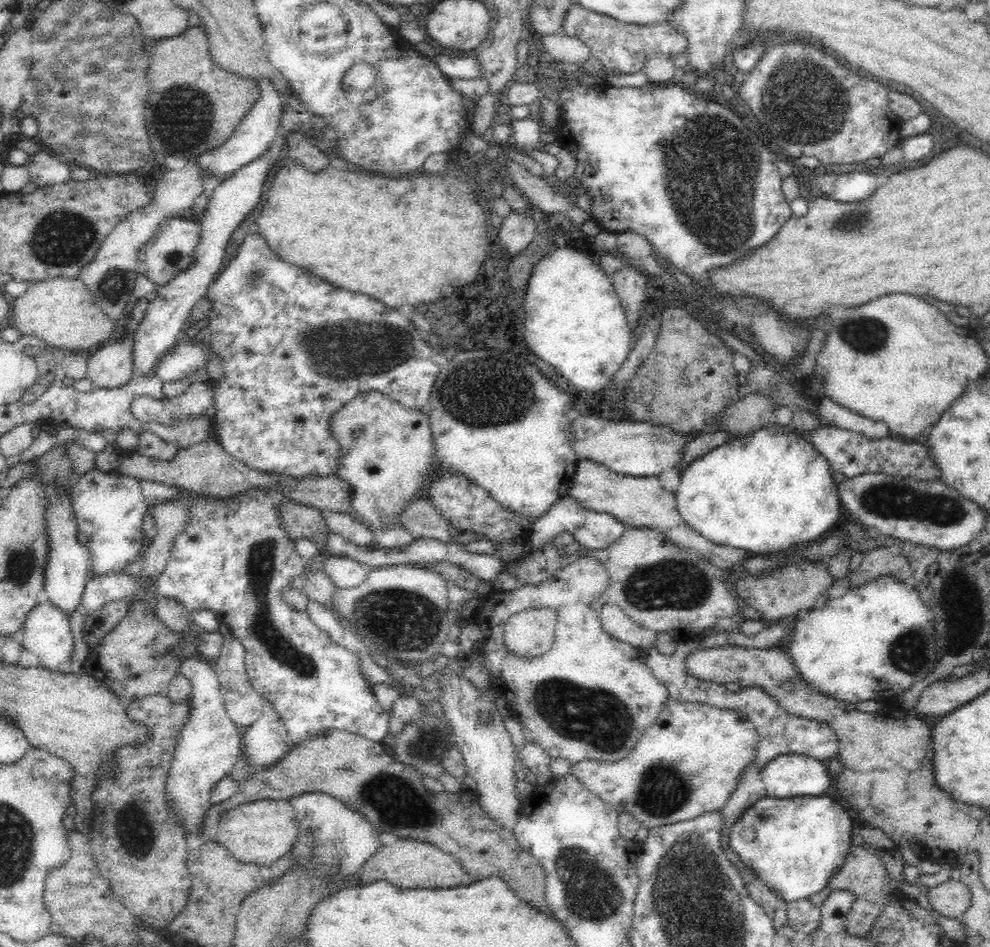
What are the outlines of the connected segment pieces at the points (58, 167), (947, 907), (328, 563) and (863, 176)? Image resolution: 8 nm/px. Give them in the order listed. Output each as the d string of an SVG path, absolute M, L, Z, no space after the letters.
M49 150L29 155L28 162L25 165L29 170L31 182L39 187L62 184L70 180L71 165Z
M948 880L943 884L928 888L926 896L932 910L946 918L958 918L968 910L971 892L961 881Z
M328 555L324 559L325 573L338 589L360 586L374 567L345 555Z
M856 170L856 172L840 172L835 174L835 185L830 198L838 202L858 202L874 194L878 188L878 179L876 171Z

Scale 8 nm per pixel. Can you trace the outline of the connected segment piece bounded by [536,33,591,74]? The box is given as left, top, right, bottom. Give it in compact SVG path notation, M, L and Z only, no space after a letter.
M564 34L536 35L536 40L540 40L557 62L562 61L568 64L576 64L583 74L583 66L591 56L590 49L578 38Z

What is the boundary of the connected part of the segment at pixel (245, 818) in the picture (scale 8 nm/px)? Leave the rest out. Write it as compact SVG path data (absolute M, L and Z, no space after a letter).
M255 800L226 812L219 820L217 843L224 846L236 860L270 867L293 848L298 838L298 818L293 806L284 800Z

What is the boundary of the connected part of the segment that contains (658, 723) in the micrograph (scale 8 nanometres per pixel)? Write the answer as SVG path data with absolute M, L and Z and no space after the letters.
M668 697L666 702L662 704L662 710L658 712L658 718L654 720L645 733L638 739L634 745L632 752L622 760L617 761L599 761L599 760L583 760L572 765L570 774L581 780L581 783L586 785L586 788L597 794L607 804L614 806L620 810L620 813L628 812L633 815L644 828L652 830L656 827L670 826L676 823L686 822L686 820L694 820L696 816L704 816L708 812L720 812L722 808L728 803L731 794L736 790L739 784L739 776L741 772L750 764L753 763L755 757L756 747L759 743L759 734L754 724L752 724L745 716L737 710L730 710L729 708L718 708L713 704L706 704L705 702L692 702L691 700L674 700Z

